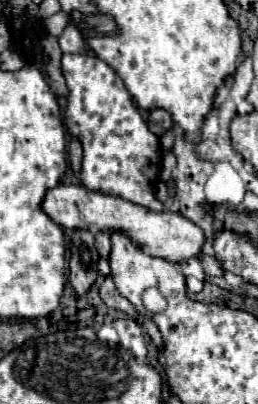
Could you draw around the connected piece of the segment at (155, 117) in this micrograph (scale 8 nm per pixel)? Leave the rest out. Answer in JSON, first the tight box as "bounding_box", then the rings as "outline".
{"bounding_box":[148,110,172,136],"outline":[[[152,110],[150,112],[150,120],[148,120],[148,126],[150,130],[156,134],[156,136],[162,136],[164,132],[168,132],[172,128],[172,116],[168,110]]]}

